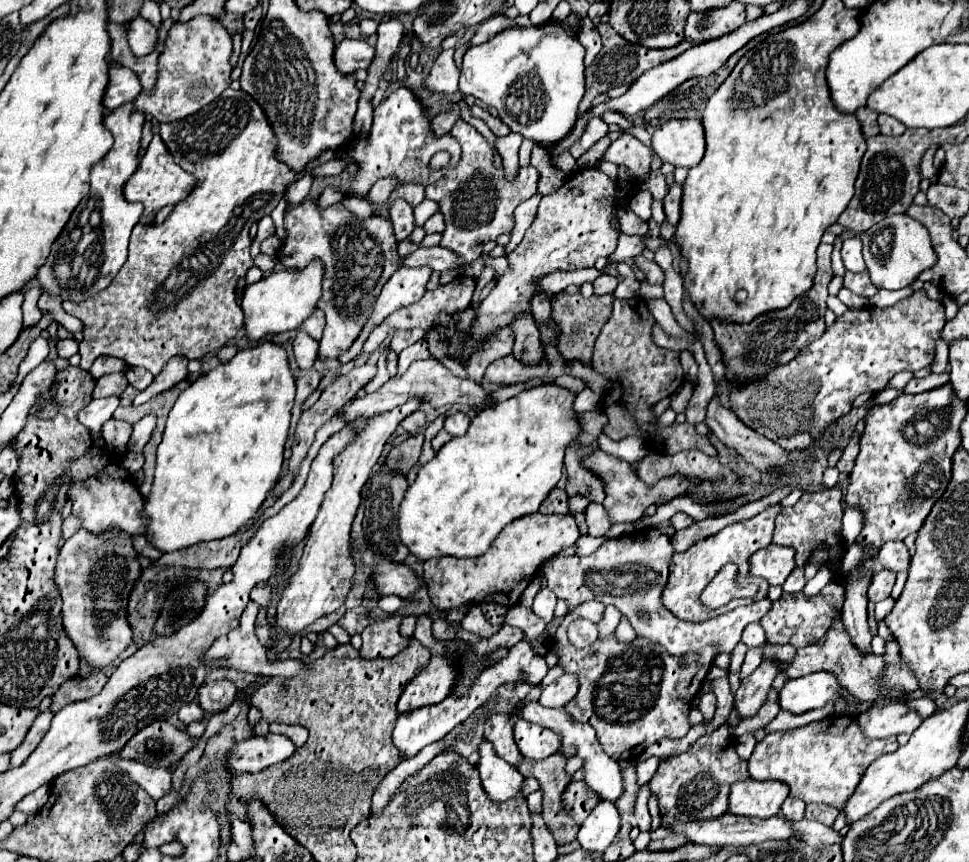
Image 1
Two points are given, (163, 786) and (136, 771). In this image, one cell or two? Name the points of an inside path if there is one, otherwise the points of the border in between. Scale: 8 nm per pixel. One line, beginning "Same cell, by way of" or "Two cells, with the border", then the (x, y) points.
Same cell, by way of (150, 776)

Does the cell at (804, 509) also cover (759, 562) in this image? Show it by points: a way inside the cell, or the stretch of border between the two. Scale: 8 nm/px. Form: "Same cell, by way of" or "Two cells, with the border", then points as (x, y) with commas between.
Two cells, with the border (773, 542), (778, 545), (785, 545), (786, 547), (794, 548), (794, 551), (796, 552), (796, 567)

